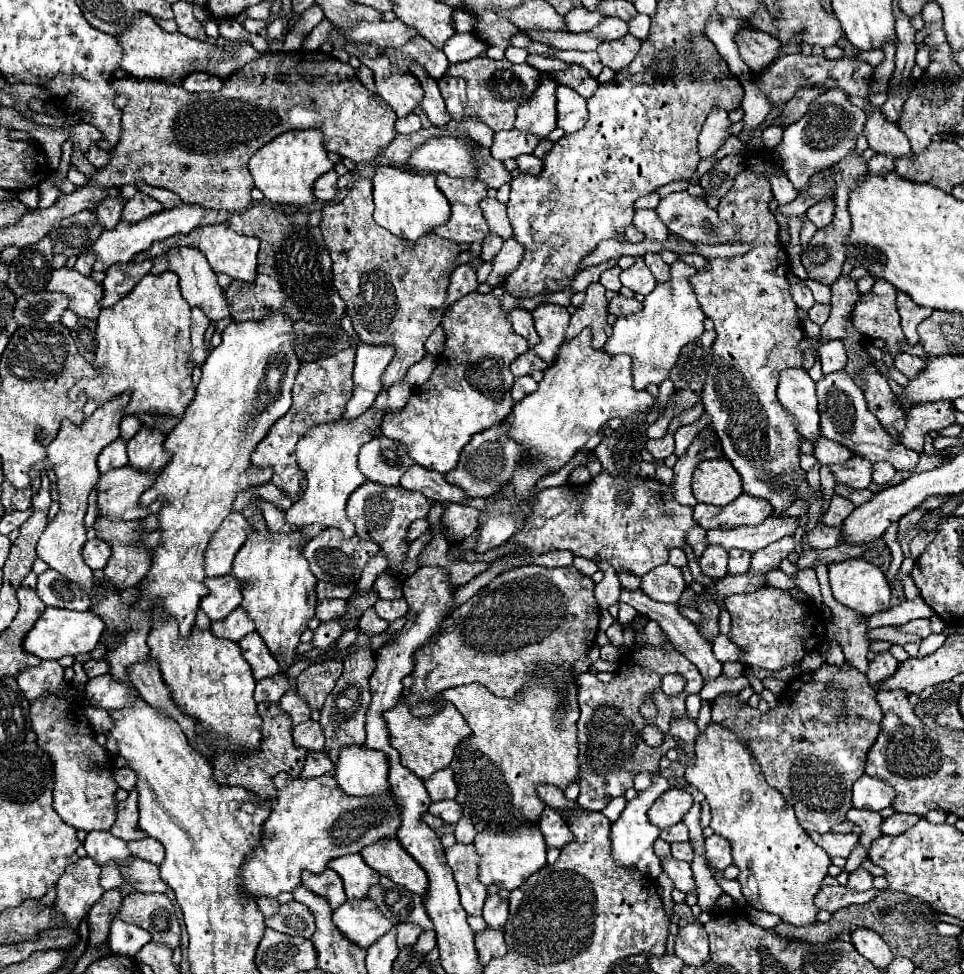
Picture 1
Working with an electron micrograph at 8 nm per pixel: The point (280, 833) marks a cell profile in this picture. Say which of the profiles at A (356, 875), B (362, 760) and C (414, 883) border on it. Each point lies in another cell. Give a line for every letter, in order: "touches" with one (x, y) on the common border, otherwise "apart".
A: touches (341, 856)
B: touches (355, 795)
C: touches (376, 841)

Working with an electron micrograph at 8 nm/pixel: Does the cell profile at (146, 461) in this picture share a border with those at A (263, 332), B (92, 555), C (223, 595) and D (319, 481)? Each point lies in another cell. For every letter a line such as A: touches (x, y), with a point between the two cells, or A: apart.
A: touches (167, 451)
B: apart
C: apart
D: apart

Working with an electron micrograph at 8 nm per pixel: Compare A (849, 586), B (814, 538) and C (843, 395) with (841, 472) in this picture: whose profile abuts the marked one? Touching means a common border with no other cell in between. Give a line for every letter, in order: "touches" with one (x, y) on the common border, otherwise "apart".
A: apart
B: apart
C: touches (864, 458)

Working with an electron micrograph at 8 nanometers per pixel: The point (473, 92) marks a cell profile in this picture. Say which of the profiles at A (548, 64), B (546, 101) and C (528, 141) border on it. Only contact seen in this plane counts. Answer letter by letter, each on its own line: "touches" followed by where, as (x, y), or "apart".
A: touches (533, 66)
B: touches (527, 100)
C: touches (504, 130)

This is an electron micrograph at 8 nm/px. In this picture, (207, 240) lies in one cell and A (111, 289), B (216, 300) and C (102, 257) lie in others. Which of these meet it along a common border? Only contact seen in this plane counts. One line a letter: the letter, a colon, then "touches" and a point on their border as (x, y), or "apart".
A: touches (142, 260)
B: touches (191, 247)
C: touches (164, 239)

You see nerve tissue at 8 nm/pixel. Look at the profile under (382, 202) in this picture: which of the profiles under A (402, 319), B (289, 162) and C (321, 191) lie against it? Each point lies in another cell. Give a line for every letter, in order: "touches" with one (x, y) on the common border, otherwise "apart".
A: touches (385, 227)
B: apart
C: apart

